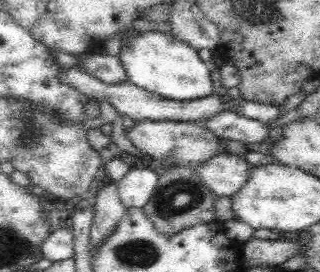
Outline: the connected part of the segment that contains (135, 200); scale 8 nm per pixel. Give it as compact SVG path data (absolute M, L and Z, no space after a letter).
M148 168L131 169L118 184L118 195L122 205L128 209L143 209L152 197L158 175Z

